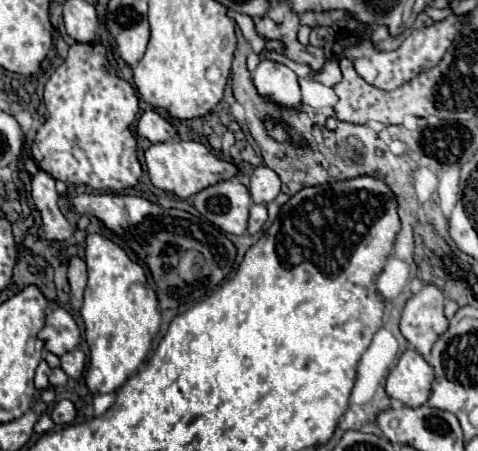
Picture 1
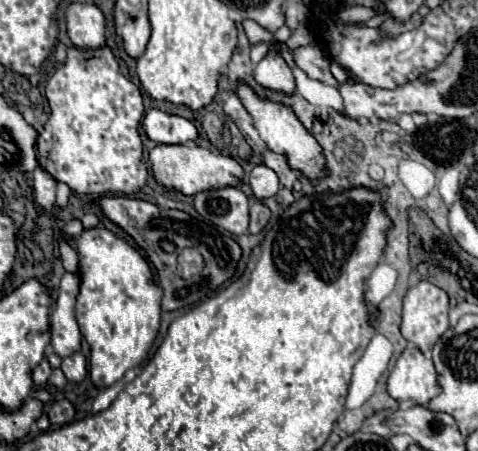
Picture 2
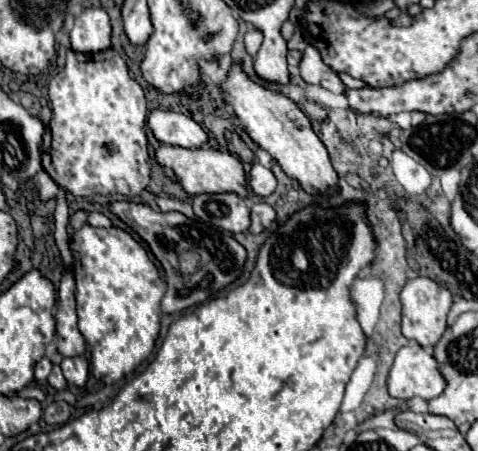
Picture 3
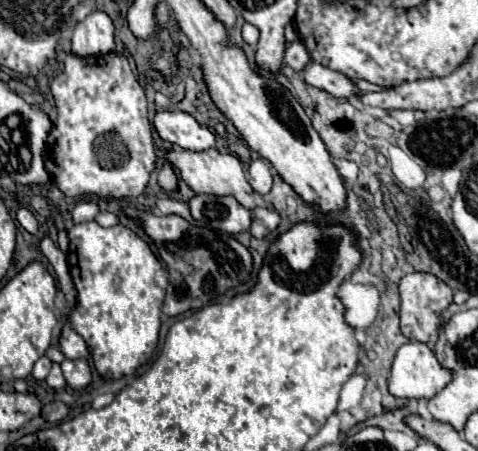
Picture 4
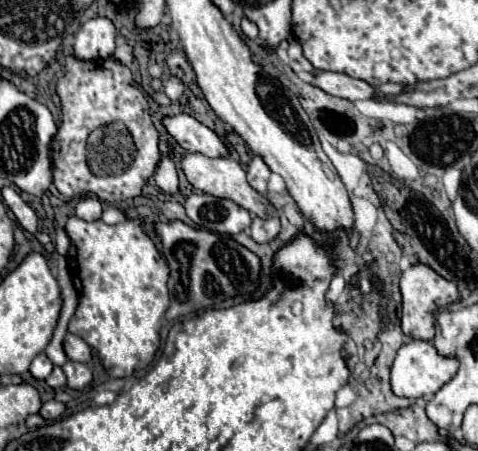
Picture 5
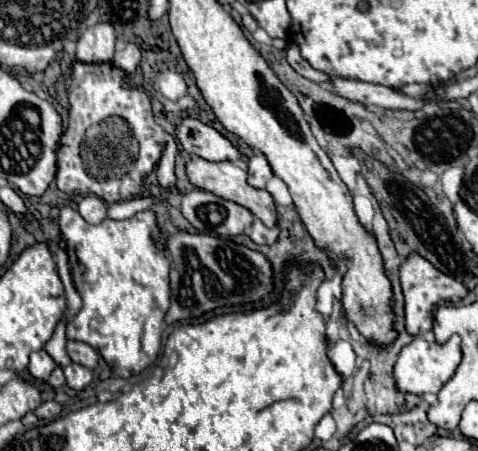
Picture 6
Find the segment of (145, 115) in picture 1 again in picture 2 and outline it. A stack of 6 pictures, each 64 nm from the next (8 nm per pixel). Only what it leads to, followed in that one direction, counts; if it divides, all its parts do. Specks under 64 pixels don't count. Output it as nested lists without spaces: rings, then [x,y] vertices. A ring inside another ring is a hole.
[[[160,110],[146,112],[142,120],[142,130],[150,140],[162,142],[162,144],[186,144],[198,138],[196,126],[190,120],[182,116],[172,116]]]

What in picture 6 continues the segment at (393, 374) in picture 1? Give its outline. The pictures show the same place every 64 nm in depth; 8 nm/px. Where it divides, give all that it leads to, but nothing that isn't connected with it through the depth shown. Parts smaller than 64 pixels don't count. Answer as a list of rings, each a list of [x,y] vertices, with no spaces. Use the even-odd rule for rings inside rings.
[[[416,336],[408,346],[404,346],[398,354],[398,360],[394,364],[394,382],[396,388],[400,392],[408,392],[408,394],[426,394],[432,392],[436,394],[456,372],[458,364],[462,360],[462,352],[460,352],[460,338],[452,336],[448,340],[448,344],[440,346],[436,342],[426,342],[422,336]]]

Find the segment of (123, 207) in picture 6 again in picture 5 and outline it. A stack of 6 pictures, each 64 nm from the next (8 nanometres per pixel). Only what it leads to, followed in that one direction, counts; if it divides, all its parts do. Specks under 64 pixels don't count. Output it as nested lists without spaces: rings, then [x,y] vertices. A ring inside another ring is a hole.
[[[106,208],[104,212],[102,212],[102,218],[100,218],[104,224],[118,224],[118,222],[122,222],[124,220],[124,214],[118,210],[118,208]]]

